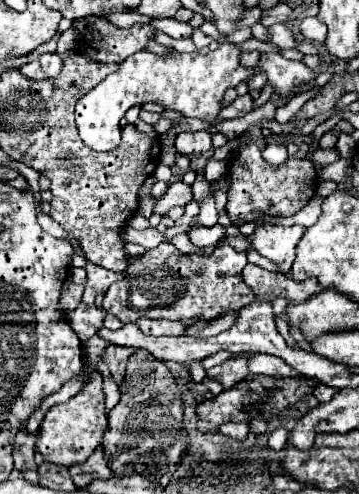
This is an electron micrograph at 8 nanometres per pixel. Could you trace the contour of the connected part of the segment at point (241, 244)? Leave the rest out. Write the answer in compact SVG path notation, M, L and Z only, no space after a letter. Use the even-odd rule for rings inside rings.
M224 235L224 237L222 237L218 243L222 243L222 241L224 241L224 243L228 241L228 243L230 243L232 247L236 247L240 253L246 253L246 251L250 249L250 243L248 243L248 239L244 239L242 235Z

